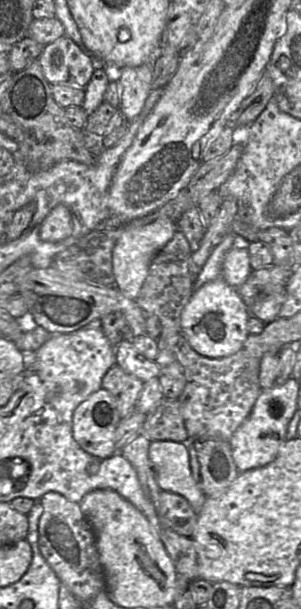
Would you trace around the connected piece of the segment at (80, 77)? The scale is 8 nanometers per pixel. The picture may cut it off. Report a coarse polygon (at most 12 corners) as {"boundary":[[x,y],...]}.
{"boundary":[[66,35],[43,46],[51,85],[85,88],[96,69]]}

